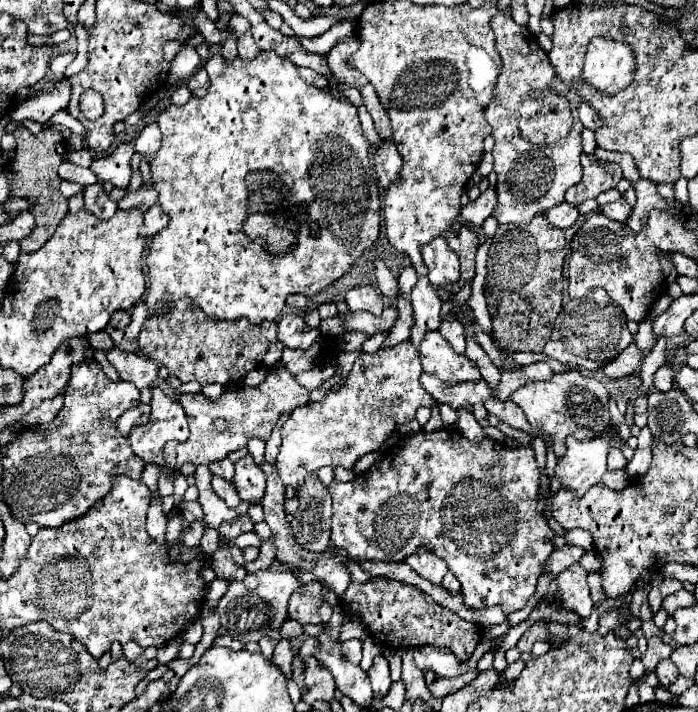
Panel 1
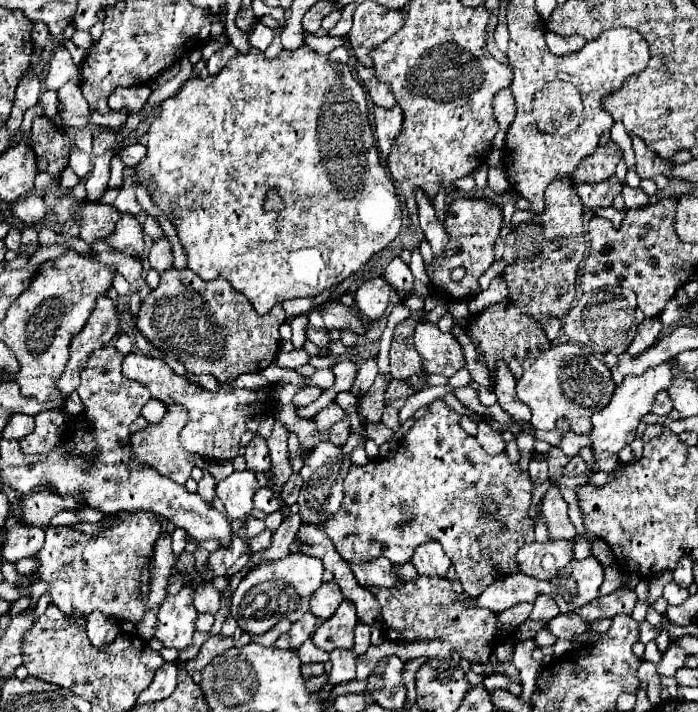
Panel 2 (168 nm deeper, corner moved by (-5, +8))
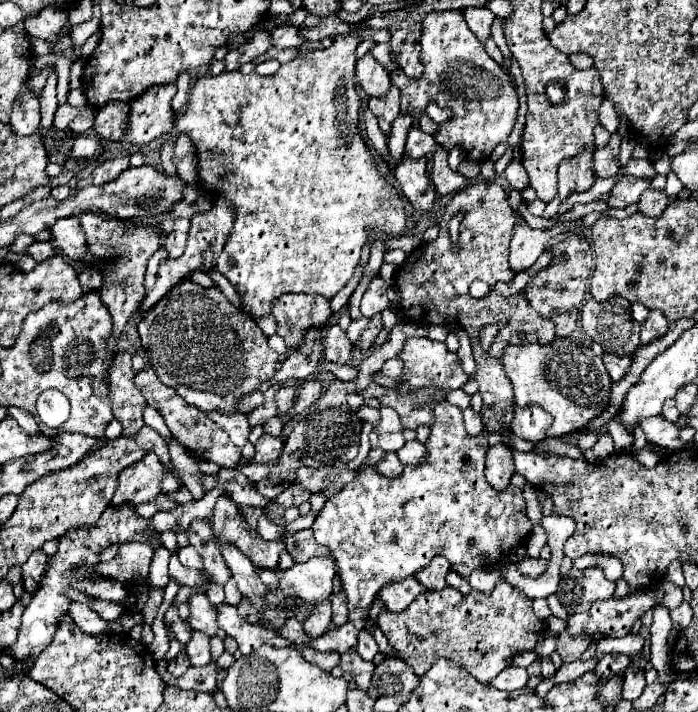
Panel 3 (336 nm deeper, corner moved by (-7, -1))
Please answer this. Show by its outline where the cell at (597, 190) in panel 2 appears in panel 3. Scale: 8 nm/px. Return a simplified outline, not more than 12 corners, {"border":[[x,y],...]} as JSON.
{"border":[[622,176],[608,192],[610,208],[636,204],[650,180]]}

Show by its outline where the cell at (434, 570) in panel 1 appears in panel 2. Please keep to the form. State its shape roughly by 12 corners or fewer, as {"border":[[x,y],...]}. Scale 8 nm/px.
{"border":[[440,543],[416,547],[418,575],[444,577],[452,565]]}

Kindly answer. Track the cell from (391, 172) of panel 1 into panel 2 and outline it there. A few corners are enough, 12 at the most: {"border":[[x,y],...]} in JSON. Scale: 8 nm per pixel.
{"border":[[372,107],[382,157],[400,133],[402,109]]}

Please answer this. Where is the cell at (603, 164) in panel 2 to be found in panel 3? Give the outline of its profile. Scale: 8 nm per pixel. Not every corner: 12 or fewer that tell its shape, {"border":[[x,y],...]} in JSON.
{"border":[[620,136],[594,150],[592,164],[598,178],[612,178],[620,170]]}

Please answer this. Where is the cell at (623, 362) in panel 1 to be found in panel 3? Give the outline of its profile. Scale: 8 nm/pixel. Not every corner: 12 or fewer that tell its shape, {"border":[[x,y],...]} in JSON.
{"border":[[650,312],[640,330],[640,344],[650,344],[668,332],[660,312]]}

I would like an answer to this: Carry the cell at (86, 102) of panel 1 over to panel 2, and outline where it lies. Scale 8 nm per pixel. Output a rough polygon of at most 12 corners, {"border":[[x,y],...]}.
{"border":[[146,85],[118,87],[110,93],[112,111],[132,115],[144,107],[150,89]]}

